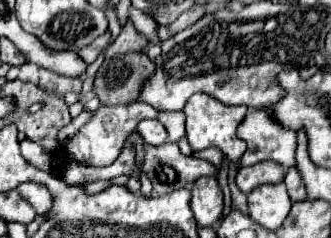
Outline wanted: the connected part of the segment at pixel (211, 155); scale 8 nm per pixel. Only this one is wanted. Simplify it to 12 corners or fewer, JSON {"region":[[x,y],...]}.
{"region":[[209,147],[205,151],[194,152],[192,156],[213,161],[217,173],[223,165],[223,155],[219,149]]}

